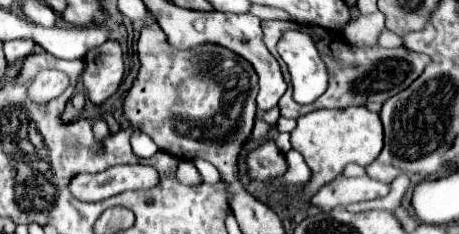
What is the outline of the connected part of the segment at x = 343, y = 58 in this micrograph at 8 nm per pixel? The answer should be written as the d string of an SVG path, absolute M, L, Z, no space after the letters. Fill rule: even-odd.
M263 21L265 45L269 47L269 51L275 57L279 57L275 45L281 39L281 35L289 29L303 31L307 35L311 35L311 39L315 41L315 45L321 53L321 59L325 61L325 65L329 69L329 89L317 101L313 101L311 105L295 103L293 97L291 97L291 85L289 85L285 95L279 99L281 117L289 117L289 119L297 119L297 117L311 113L311 111L317 111L317 109L343 109L343 107L351 107L351 105L385 103L387 99L391 99L399 91L407 89L421 75L425 65L429 63L427 55L409 51L405 47L395 47L395 49L385 49L385 47L379 47L379 45L355 47L355 45L349 45L345 41L343 33L333 31L333 29L325 29L325 27L317 27L317 25L303 25L303 23L297 23L297 21Z

